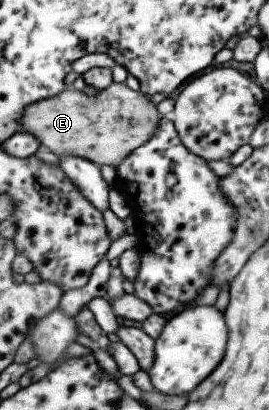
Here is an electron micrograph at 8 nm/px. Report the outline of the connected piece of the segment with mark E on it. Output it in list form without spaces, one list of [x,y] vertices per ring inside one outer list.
[[[114,83],[92,97],[70,86],[56,98],[46,98],[30,106],[26,110],[20,131],[33,133],[38,139],[41,139],[42,145],[51,149],[52,153],[60,158],[65,155],[73,155],[89,159],[99,166],[118,167],[133,151],[148,143],[159,130],[162,118],[160,118],[156,103],[152,103],[149,97],[141,89],[134,91],[124,83]]]

